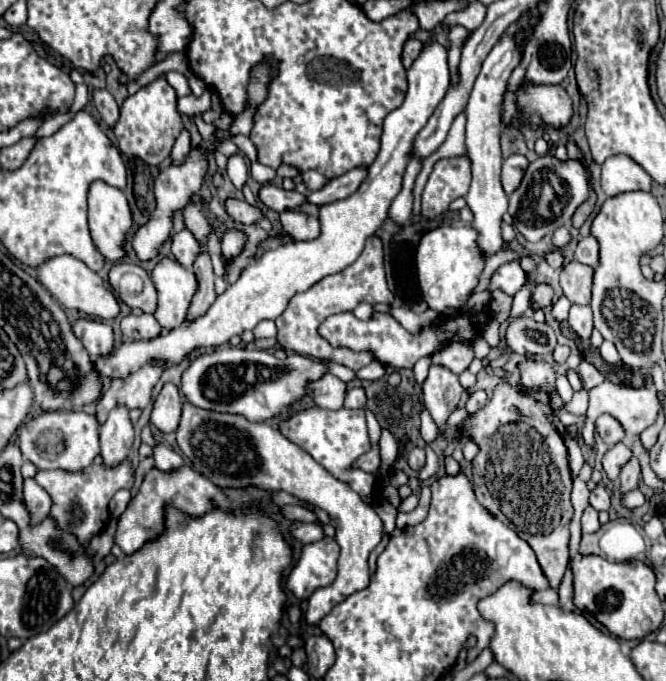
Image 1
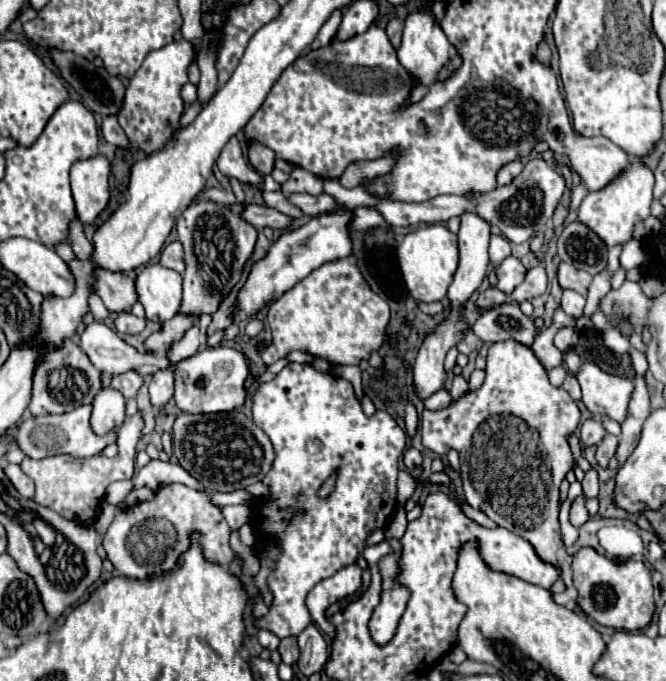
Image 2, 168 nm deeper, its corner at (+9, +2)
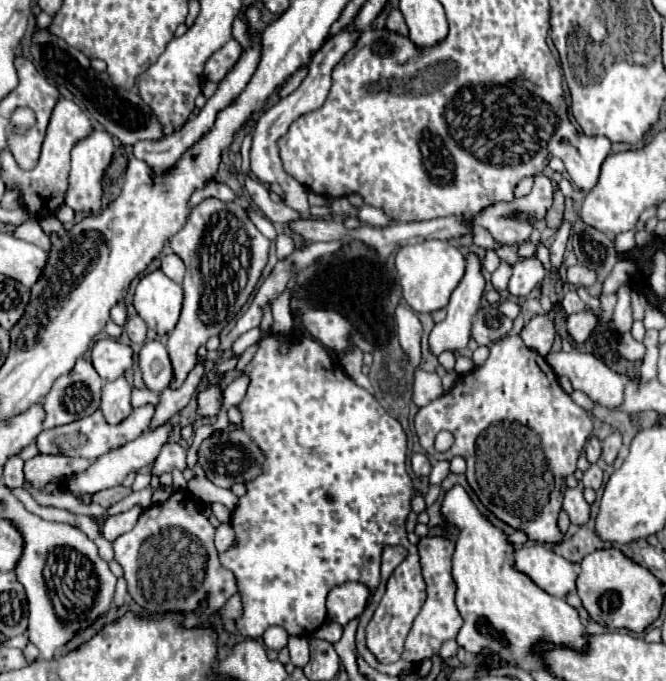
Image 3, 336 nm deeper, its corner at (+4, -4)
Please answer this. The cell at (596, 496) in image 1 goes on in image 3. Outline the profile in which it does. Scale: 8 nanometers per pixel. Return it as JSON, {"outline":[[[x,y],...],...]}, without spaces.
{"outline":[[[591,464],[589,470],[583,472],[583,484],[585,484],[587,488],[599,490],[601,482],[603,482],[603,472],[601,472],[601,468],[599,468],[597,464]]]}

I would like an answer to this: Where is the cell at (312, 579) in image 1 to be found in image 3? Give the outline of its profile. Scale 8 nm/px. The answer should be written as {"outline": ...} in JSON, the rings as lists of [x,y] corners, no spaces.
{"outline":[[[269,332],[265,338],[259,340],[259,346],[257,346],[251,362],[243,370],[243,374],[249,378],[249,388],[247,388],[245,398],[239,402],[239,410],[243,416],[241,428],[259,446],[259,450],[265,456],[265,462],[261,466],[261,474],[257,478],[245,482],[247,494],[239,498],[237,508],[233,512],[231,526],[235,530],[235,544],[229,550],[219,554],[221,564],[235,574],[237,592],[241,594],[241,602],[243,602],[243,614],[241,614],[241,618],[235,620],[235,626],[245,638],[255,638],[255,640],[259,640],[261,634],[269,626],[283,626],[291,636],[309,636],[319,626],[325,624],[325,618],[327,618],[325,600],[327,600],[327,594],[331,588],[357,580],[357,582],[363,582],[371,592],[375,592],[375,588],[379,586],[379,566],[381,566],[383,548],[397,546],[397,544],[407,548],[411,544],[407,540],[405,524],[407,524],[407,514],[411,512],[411,498],[415,496],[415,488],[405,470],[407,436],[405,436],[401,424],[393,416],[389,416],[383,410],[383,406],[379,406],[375,396],[369,390],[357,386],[349,376],[345,376],[343,366],[333,358],[333,354],[321,342],[317,342],[315,338],[311,338],[307,334],[301,334],[297,338],[287,338],[287,350],[283,352],[281,340],[273,332]]]}

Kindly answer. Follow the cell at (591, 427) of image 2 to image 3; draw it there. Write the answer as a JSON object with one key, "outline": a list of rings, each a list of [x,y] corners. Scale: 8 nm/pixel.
{"outline":[[[591,438],[587,444],[585,444],[585,452],[587,452],[587,460],[589,462],[597,462],[599,456],[601,456],[601,442],[597,438]]]}

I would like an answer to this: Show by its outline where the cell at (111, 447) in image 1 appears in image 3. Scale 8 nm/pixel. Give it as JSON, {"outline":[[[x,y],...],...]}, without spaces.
{"outline":[[[119,376],[113,382],[103,384],[103,400],[101,400],[101,412],[105,414],[107,422],[119,424],[127,414],[131,414],[131,386],[123,376]]]}

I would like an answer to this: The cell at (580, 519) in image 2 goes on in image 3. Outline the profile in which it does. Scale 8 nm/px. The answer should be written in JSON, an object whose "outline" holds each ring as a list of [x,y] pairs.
{"outline":[[[567,488],[563,494],[563,510],[571,518],[573,524],[585,524],[589,520],[589,504],[583,498],[579,488]]]}

